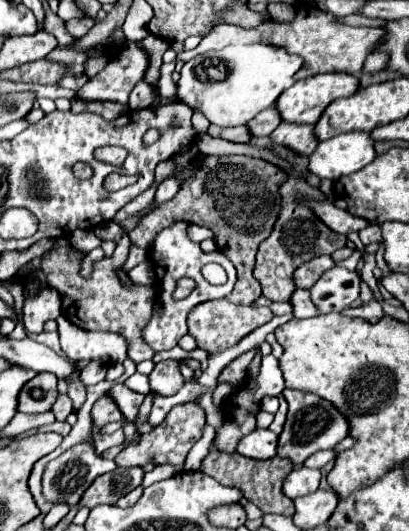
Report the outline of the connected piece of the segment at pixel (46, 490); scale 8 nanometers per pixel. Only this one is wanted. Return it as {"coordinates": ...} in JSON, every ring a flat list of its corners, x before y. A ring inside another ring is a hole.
{"coordinates":[[87,443,83,445,77,445,77,447,71,447,65,455,57,457,55,461,51,461,45,469,45,475,43,475,43,495,47,501,51,503,67,503,67,505,77,505,81,495,85,493,85,489,93,483,95,477,103,475,103,473,109,473,113,471,117,465,115,461,107,461,103,457,99,457,95,453,95,449]]}

